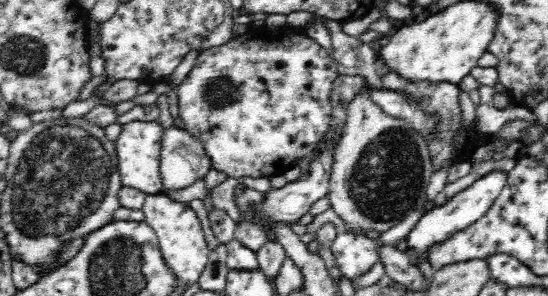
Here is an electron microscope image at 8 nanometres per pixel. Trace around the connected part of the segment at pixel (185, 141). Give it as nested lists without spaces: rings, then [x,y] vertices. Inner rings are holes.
[[[163,128],[160,138],[159,173],[164,190],[182,190],[202,180],[212,170],[200,138],[184,128]]]

